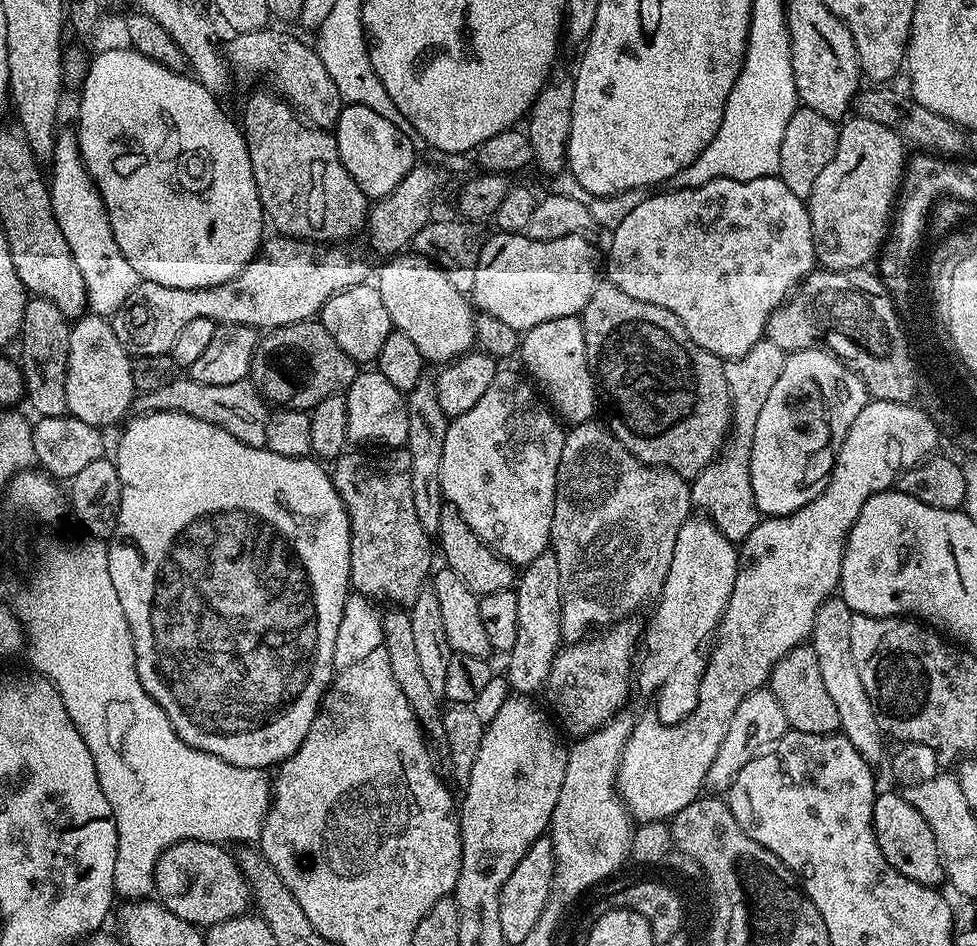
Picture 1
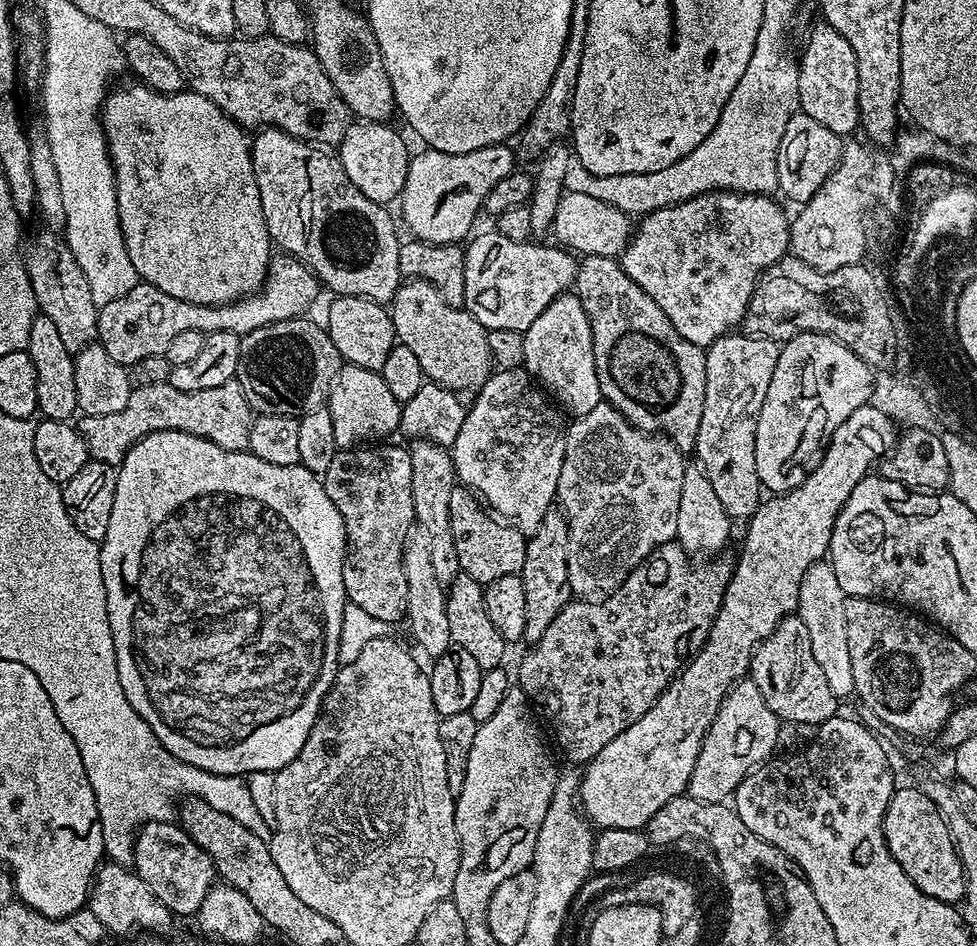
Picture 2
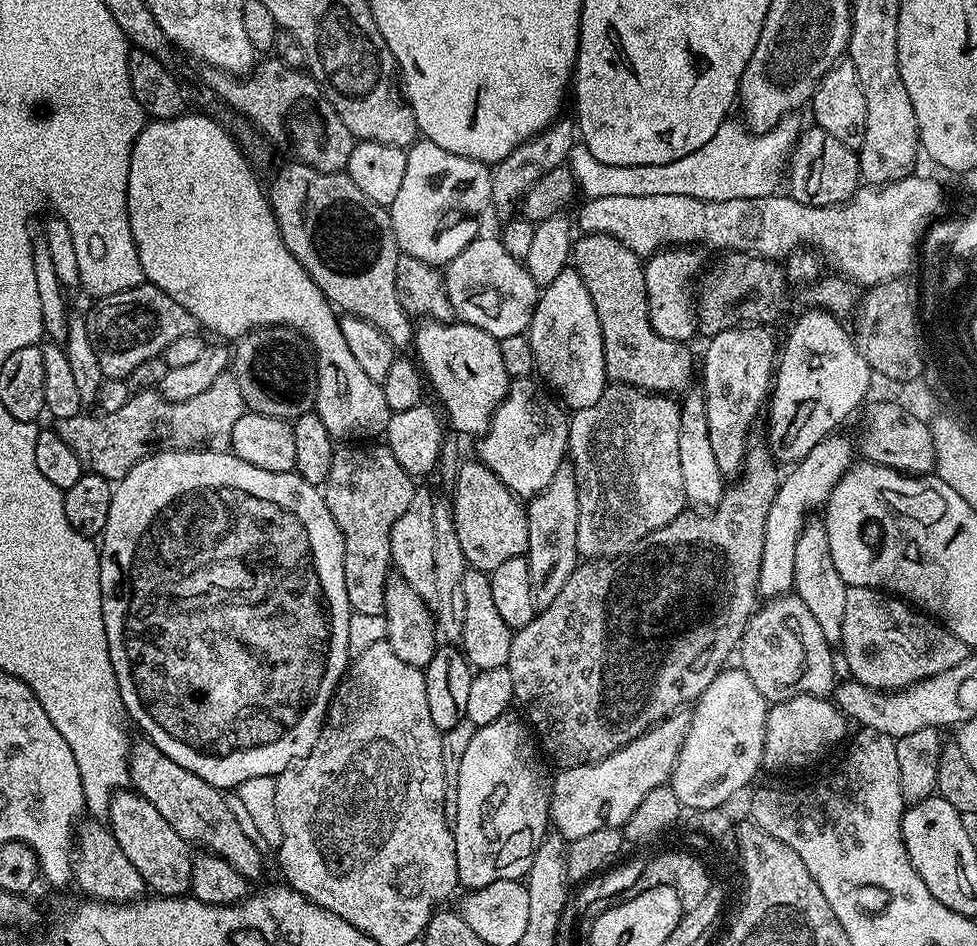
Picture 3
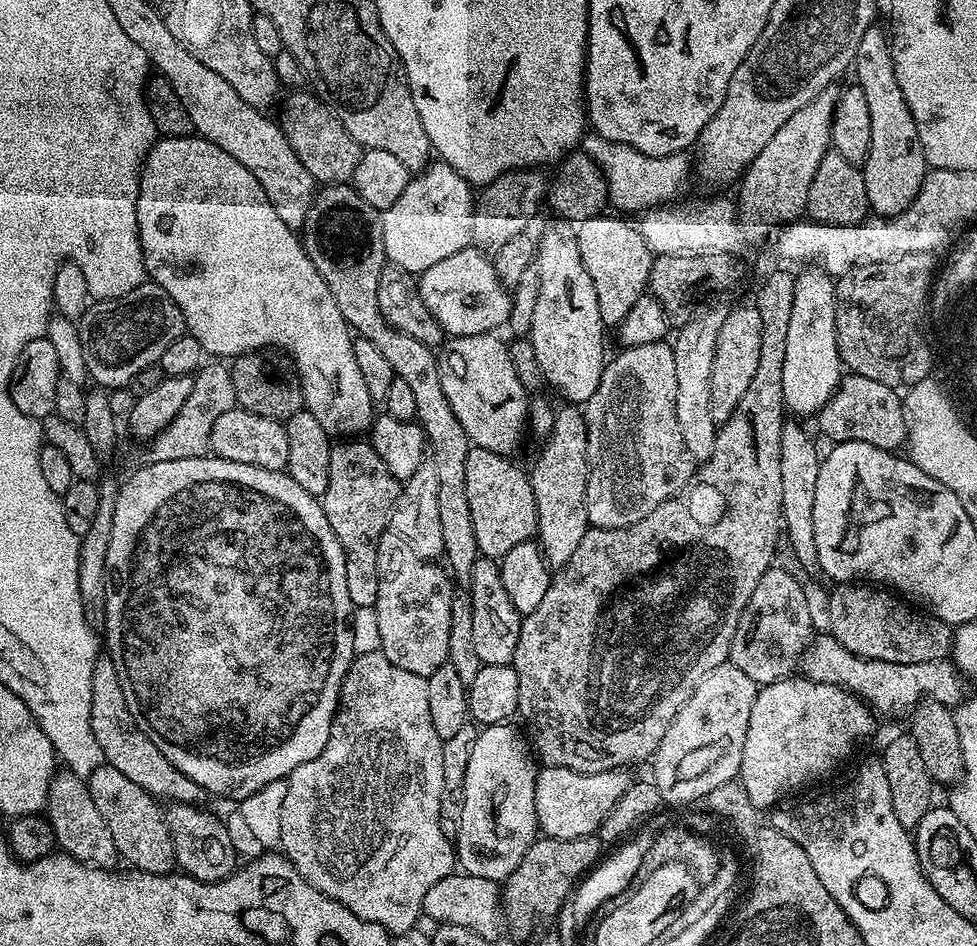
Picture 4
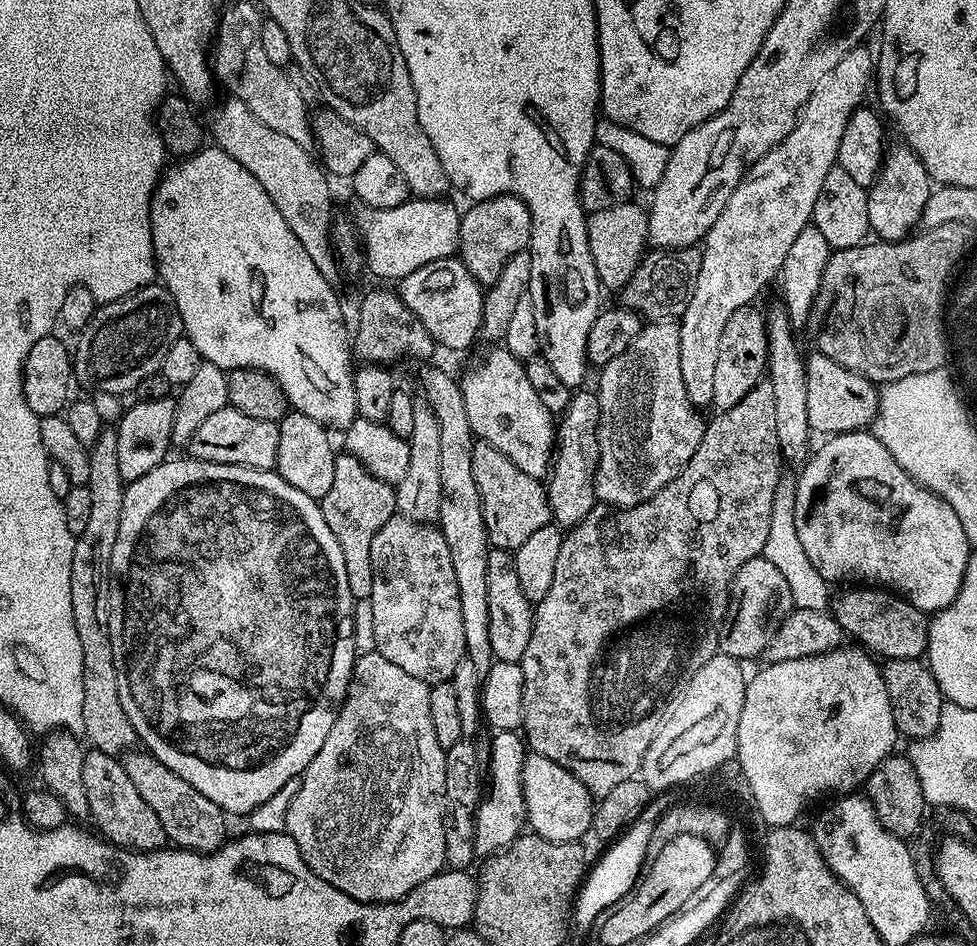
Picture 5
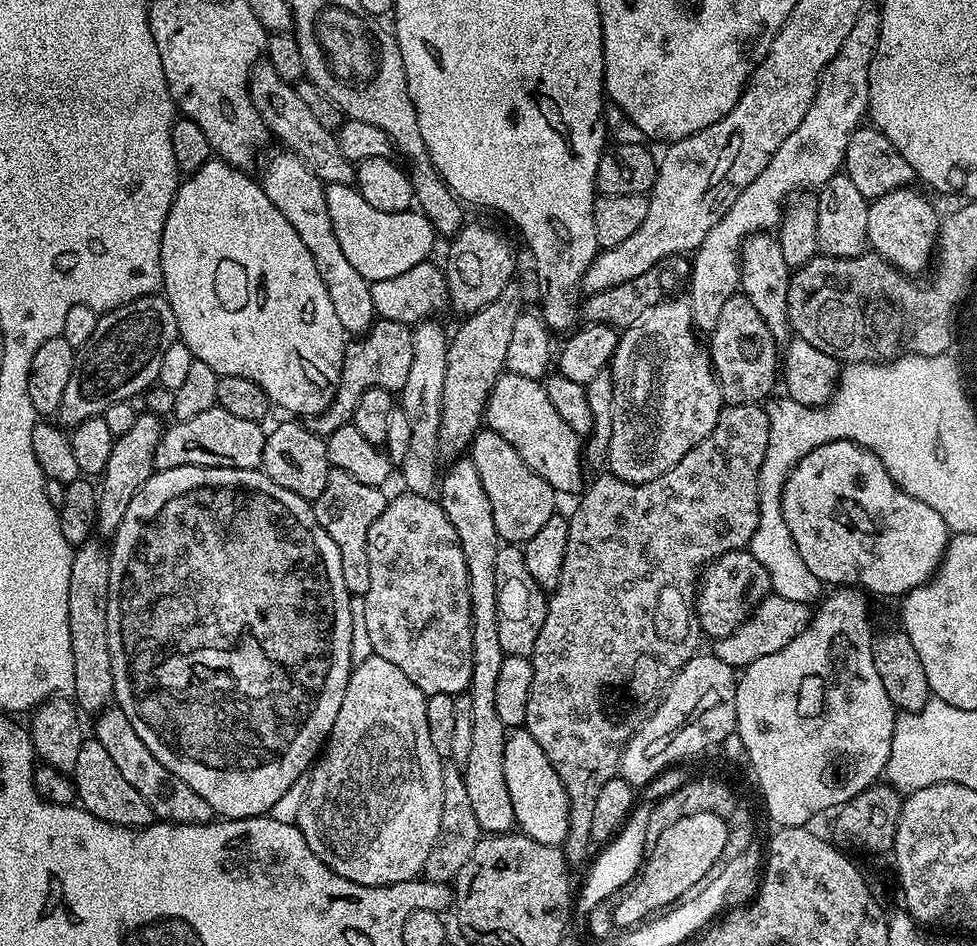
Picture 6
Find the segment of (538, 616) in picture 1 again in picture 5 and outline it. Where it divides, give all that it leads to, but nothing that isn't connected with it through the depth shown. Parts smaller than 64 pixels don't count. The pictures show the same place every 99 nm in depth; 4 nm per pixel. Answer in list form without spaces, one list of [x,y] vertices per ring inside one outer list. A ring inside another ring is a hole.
[[[576,390],[569,395],[566,410],[558,420],[558,443],[554,449],[550,475],[546,480],[548,505],[552,518],[561,529],[573,528],[590,510],[597,507],[596,487],[592,485],[596,477],[598,450],[598,426],[600,407],[595,391]]]

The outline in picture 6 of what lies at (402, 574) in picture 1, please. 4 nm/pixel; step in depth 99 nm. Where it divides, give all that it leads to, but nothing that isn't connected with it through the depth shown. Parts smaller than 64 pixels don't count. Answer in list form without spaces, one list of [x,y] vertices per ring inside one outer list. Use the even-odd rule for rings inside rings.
[[[332,468],[326,478],[326,490],[318,494],[312,504],[314,514],[330,534],[334,546],[338,546],[338,554],[342,554],[342,582],[346,582],[349,596],[364,596],[370,590],[370,554],[368,553],[368,535],[370,526],[378,522],[382,510],[386,510],[389,497],[384,488],[366,486],[366,482],[358,482],[358,478],[350,478],[342,470]]]

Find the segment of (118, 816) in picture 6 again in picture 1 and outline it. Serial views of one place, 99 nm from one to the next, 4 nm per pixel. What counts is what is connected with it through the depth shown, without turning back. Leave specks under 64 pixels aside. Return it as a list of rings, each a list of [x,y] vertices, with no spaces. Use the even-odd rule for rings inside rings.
[[[180,840],[164,851],[156,863],[155,895],[159,903],[169,908],[178,918],[197,926],[211,926],[226,922],[235,916],[245,915],[250,908],[250,889],[236,864],[236,857],[227,847],[205,840]]]

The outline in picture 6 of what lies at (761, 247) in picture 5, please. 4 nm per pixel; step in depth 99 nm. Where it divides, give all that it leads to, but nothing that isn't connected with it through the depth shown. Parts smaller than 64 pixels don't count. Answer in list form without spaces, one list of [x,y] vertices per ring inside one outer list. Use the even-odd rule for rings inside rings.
[[[866,10],[858,22],[854,22],[838,54],[834,54],[834,58],[828,61],[824,73],[816,82],[814,102],[810,102],[806,118],[798,122],[798,130],[794,130],[794,134],[790,134],[790,138],[778,146],[766,170],[762,170],[762,174],[758,174],[758,178],[754,178],[754,182],[750,182],[750,186],[746,186],[746,190],[734,198],[734,206],[726,210],[714,230],[706,234],[696,249],[696,261],[693,259],[690,264],[690,303],[693,325],[701,333],[711,333],[712,327],[718,322],[718,314],[722,314],[724,303],[731,296],[737,295],[740,288],[740,249],[744,241],[755,233],[775,229],[786,201],[793,194],[819,189],[821,184],[843,169],[850,134],[861,127],[863,120],[860,119],[869,115],[870,66],[875,61],[878,38],[882,31],[881,13],[872,11]]]

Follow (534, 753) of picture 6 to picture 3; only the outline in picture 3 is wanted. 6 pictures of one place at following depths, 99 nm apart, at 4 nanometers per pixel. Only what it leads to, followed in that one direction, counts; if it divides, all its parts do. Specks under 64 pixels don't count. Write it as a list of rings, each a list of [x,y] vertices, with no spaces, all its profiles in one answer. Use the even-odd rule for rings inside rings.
[[[684,714],[668,716],[634,742],[596,764],[557,771],[550,784],[548,802],[551,827],[565,841],[571,842],[586,838],[586,834],[594,834],[594,830],[624,825],[650,790],[663,787],[671,779],[680,747],[688,733],[688,722],[689,717]]]

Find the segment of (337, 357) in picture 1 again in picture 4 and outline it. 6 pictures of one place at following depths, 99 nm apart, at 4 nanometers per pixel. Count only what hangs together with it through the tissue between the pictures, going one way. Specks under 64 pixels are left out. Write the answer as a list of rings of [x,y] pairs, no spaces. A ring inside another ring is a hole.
[[[279,350],[244,352],[231,361],[230,367],[239,407],[262,414],[262,418],[281,422],[287,422],[294,414],[305,411],[304,391],[291,356]]]

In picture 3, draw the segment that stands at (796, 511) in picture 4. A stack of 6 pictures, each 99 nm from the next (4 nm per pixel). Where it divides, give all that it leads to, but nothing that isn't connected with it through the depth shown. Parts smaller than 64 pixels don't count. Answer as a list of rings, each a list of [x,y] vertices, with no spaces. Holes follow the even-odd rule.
[[[809,519],[798,538],[798,546],[794,546],[792,587],[795,595],[800,596],[802,602],[806,602],[810,614],[814,614],[814,619],[818,621],[818,626],[822,626],[822,634],[826,636],[829,644],[839,645],[848,585],[842,582],[842,574],[838,574],[838,569],[834,567],[834,558],[830,558],[830,538],[826,534],[823,519]]]

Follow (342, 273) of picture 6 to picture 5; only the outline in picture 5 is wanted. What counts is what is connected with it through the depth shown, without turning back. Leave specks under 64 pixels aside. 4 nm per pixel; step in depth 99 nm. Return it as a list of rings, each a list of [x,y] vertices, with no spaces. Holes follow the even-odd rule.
[[[228,98],[225,104],[220,104],[212,112],[212,128],[210,124],[210,136],[214,139],[215,147],[222,149],[230,158],[242,162],[258,182],[262,182],[262,190],[270,194],[270,202],[278,206],[282,218],[286,218],[286,226],[294,230],[294,238],[302,242],[306,254],[310,254],[310,259],[314,261],[314,266],[318,266],[318,274],[330,282],[336,282],[339,276],[342,276],[342,269],[336,259],[336,251],[332,249],[332,222],[334,213],[332,213],[332,188],[330,177],[323,167],[318,163],[317,157],[311,151],[298,142],[286,138],[283,134],[278,134],[278,130],[270,130],[266,122],[258,122],[258,118],[251,116],[246,110],[246,106],[240,100]]]

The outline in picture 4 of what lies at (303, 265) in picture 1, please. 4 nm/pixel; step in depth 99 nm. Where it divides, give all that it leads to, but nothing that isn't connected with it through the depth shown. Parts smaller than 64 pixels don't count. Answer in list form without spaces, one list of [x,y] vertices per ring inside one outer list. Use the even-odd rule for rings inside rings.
[[[141,286],[120,300],[93,303],[78,321],[78,327],[88,375],[104,390],[131,385],[138,370],[159,364],[166,346],[186,332],[182,310],[159,286]]]

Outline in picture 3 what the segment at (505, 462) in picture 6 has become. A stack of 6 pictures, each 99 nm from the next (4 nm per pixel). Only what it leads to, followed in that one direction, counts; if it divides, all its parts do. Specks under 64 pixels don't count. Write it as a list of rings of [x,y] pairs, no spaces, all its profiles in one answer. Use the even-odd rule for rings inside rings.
[[[479,458],[467,460],[465,459],[457,467],[456,479],[451,485],[453,488],[450,507],[453,522],[457,528],[459,545],[462,546],[462,552],[465,554],[467,567],[477,568],[491,574],[498,566],[502,566],[502,562],[507,562],[510,558],[518,558],[527,553],[528,539],[530,538],[528,509],[525,501],[512,493],[506,486],[506,482],[502,482],[502,478],[498,478],[498,474],[494,474],[494,470],[490,470]]]

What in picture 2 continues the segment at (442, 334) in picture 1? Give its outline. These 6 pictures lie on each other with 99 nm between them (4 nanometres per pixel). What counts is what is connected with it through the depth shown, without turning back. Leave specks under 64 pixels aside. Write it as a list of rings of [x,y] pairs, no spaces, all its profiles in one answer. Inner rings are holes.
[[[412,278],[409,281],[409,284],[408,281],[401,283],[390,305],[397,341],[405,344],[408,349],[414,350],[419,364],[422,365],[425,377],[431,383],[441,384],[443,388],[448,388],[457,394],[479,390],[494,371],[490,346],[488,345],[488,332],[464,308],[450,307],[446,298],[442,298],[439,290],[428,280]]]

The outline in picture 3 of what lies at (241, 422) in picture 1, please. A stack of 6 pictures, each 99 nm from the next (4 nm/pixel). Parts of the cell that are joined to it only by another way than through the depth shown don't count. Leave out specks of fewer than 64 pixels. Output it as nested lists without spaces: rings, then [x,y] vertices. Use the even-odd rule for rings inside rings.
[[[231,371],[222,373],[214,378],[213,384],[202,394],[195,398],[189,398],[187,402],[170,402],[160,396],[159,391],[141,392],[129,395],[126,406],[113,412],[100,412],[96,416],[81,414],[74,418],[62,418],[55,421],[54,430],[74,454],[78,454],[78,462],[88,472],[98,474],[102,478],[119,482],[126,473],[138,462],[142,462],[147,456],[153,456],[155,452],[227,452],[232,446],[234,425],[238,418],[242,418],[245,412],[242,390],[238,390],[238,382]]]

